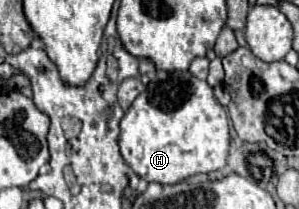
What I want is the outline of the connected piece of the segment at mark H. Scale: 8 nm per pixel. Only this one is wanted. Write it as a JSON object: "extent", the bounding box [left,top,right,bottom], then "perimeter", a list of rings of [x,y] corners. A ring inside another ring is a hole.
{"extent":[119,71,229,185],"perimeter":[[[157,71],[149,81],[147,89],[133,101],[127,113],[121,119],[121,135],[119,147],[125,163],[145,181],[161,183],[161,185],[175,185],[185,181],[197,173],[211,173],[225,167],[227,151],[229,151],[229,121],[225,107],[213,95],[213,89],[195,77],[189,71],[175,71],[163,73]]]}

